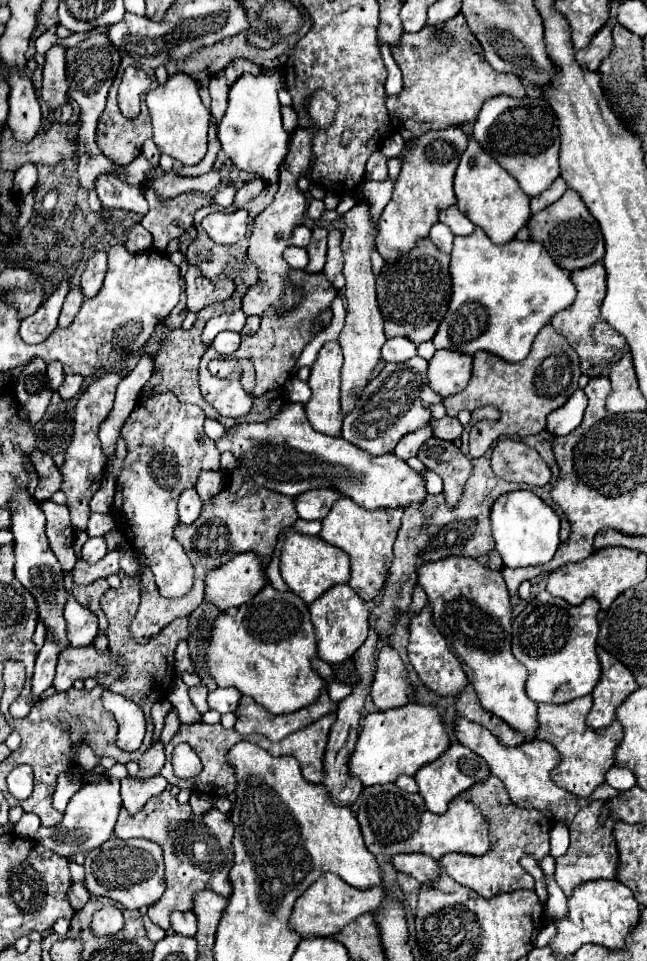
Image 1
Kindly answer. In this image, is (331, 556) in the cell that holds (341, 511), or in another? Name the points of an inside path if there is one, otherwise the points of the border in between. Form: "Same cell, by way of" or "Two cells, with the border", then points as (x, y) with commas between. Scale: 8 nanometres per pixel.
Two cells, with the border (318, 535), (324, 542), (341, 548), (350, 557), (350, 581), (348, 583)

